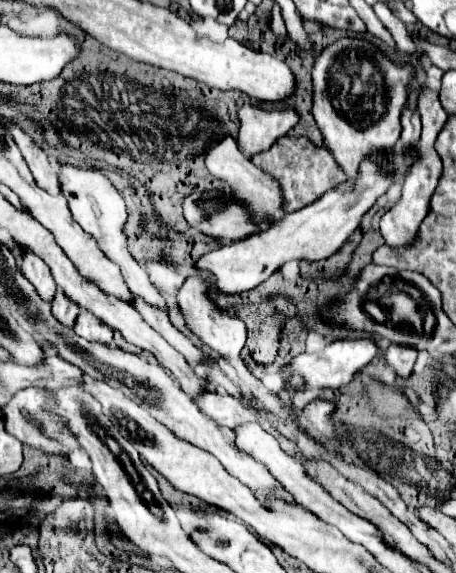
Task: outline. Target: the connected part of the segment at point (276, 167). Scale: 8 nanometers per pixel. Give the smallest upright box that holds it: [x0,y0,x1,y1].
[252,136,346,212]

